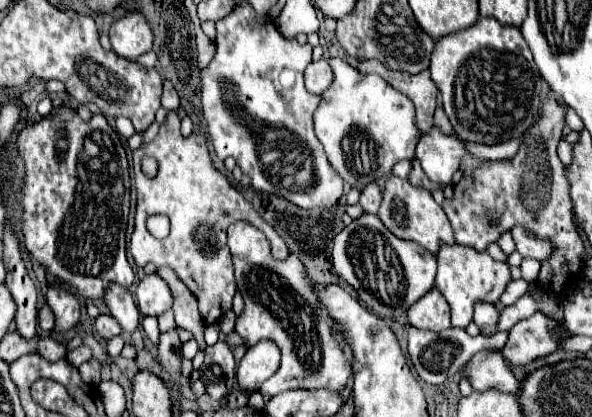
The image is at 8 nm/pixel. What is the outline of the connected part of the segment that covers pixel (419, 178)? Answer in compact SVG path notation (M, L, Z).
M413 159L413 171L411 171L411 175L409 175L409 181L415 185L415 187L423 187L423 189L427 189L427 191L433 191L433 189L443 189L441 185L433 185L427 177L425 177L425 173L423 173L423 169L419 167L419 163Z

